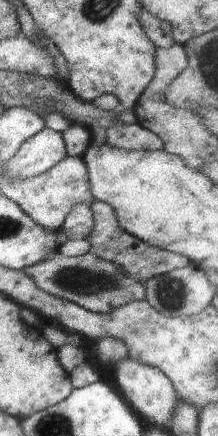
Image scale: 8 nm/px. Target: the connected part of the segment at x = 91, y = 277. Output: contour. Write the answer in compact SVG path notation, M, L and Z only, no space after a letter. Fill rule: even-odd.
M90 252L73 257L58 253L48 260L21 271L26 273L42 291L77 303L80 307L94 313L112 313L113 309L128 305L132 301L144 300L146 295L145 284L130 277L120 265L112 261L104 261Z

